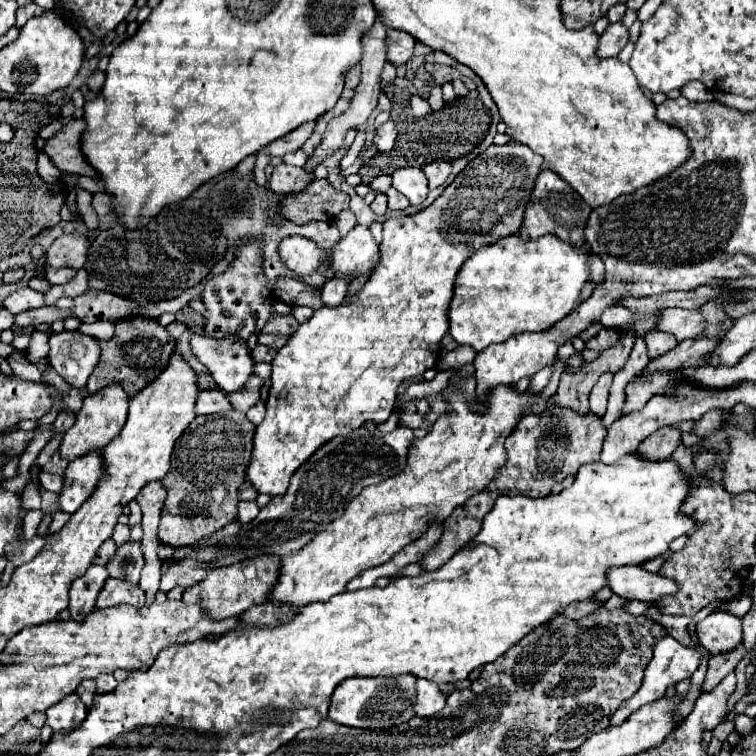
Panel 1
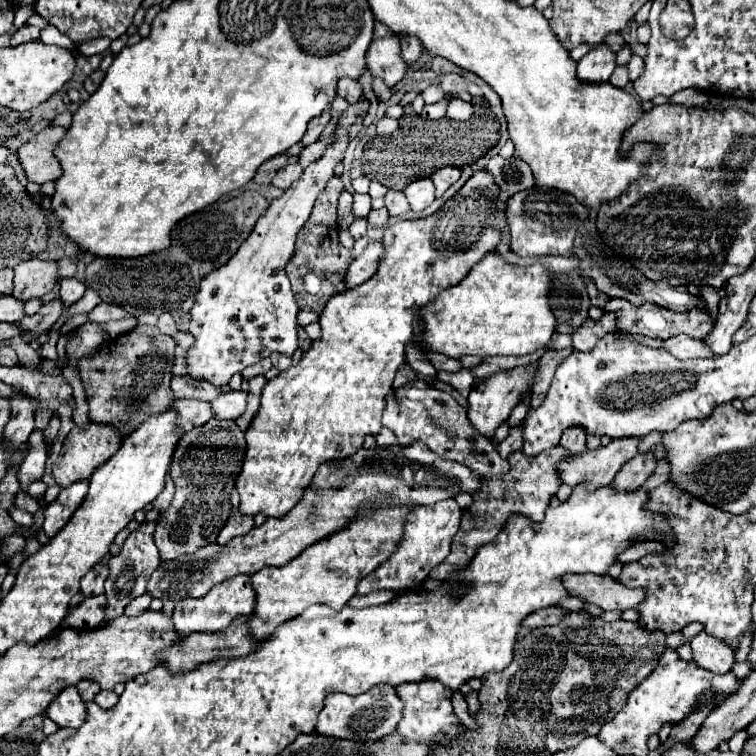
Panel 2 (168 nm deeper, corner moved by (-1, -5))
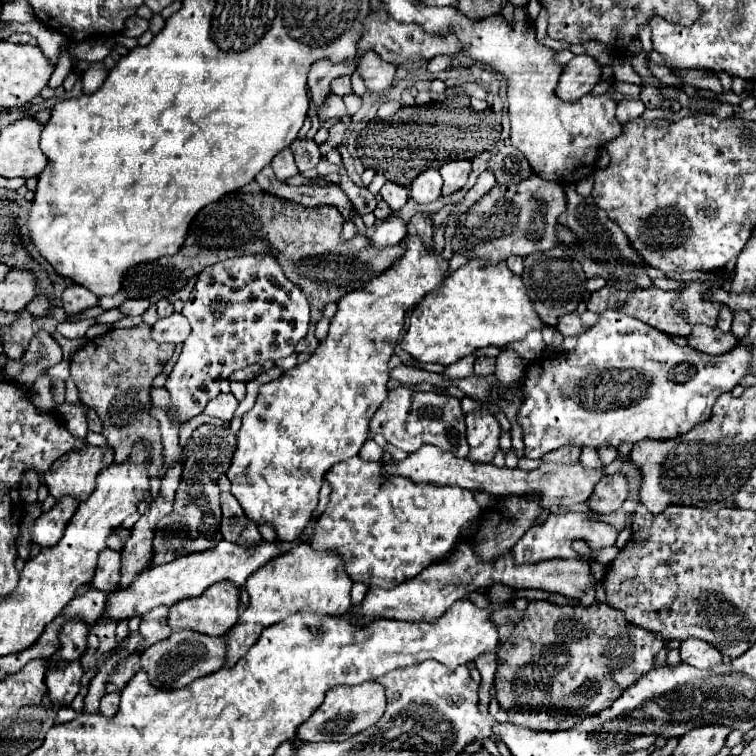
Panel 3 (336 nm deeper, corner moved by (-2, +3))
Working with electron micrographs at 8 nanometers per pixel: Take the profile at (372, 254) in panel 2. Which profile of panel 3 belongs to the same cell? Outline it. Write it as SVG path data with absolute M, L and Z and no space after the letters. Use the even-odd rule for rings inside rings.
M390 215L388 219L384 219L376 227L376 231L370 237L370 241L372 241L372 245L376 249L382 249L386 245L400 243L404 237L406 237L406 221L400 215Z

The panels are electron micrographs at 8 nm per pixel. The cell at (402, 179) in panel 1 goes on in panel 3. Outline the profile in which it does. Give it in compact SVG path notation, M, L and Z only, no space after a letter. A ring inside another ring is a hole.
M428 169L412 181L412 199L418 203L432 203L440 197L442 177L438 169Z

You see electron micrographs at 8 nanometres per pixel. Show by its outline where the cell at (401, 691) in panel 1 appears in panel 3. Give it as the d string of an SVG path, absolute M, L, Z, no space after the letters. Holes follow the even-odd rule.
M366 681L362 685L338 685L326 693L324 703L314 711L314 715L302 723L296 731L298 741L344 741L368 727L372 727L386 709L386 695L384 689L374 683Z

